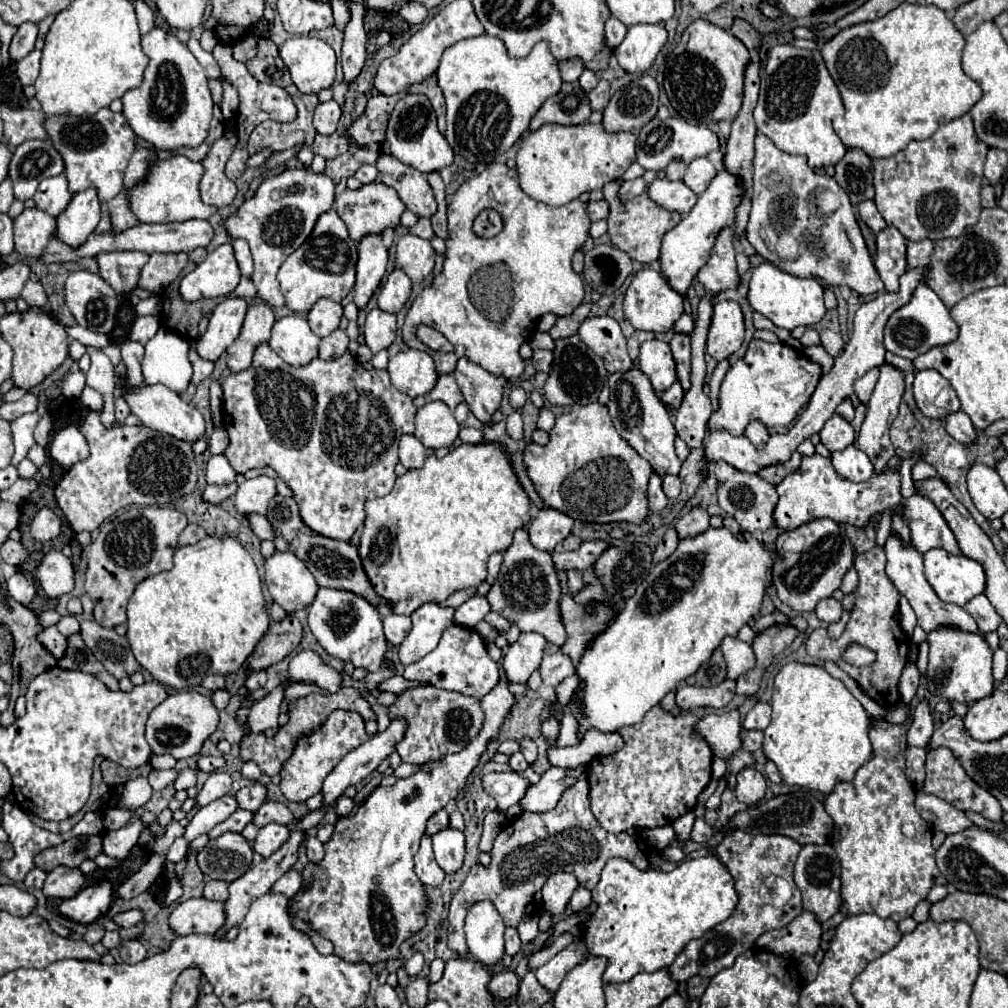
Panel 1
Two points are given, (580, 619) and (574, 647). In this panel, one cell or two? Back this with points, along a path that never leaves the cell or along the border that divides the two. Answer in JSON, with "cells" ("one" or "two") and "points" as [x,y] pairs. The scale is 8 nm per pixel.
{"cells":"one","points":[[576,633]]}

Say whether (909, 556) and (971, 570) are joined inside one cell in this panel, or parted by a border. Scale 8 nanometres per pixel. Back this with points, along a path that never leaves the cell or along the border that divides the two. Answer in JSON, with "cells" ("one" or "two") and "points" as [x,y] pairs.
{"cells":"two","points":[[923,554],[925,576],[932,589],[936,591],[936,595],[946,603],[956,604],[965,608]]}

